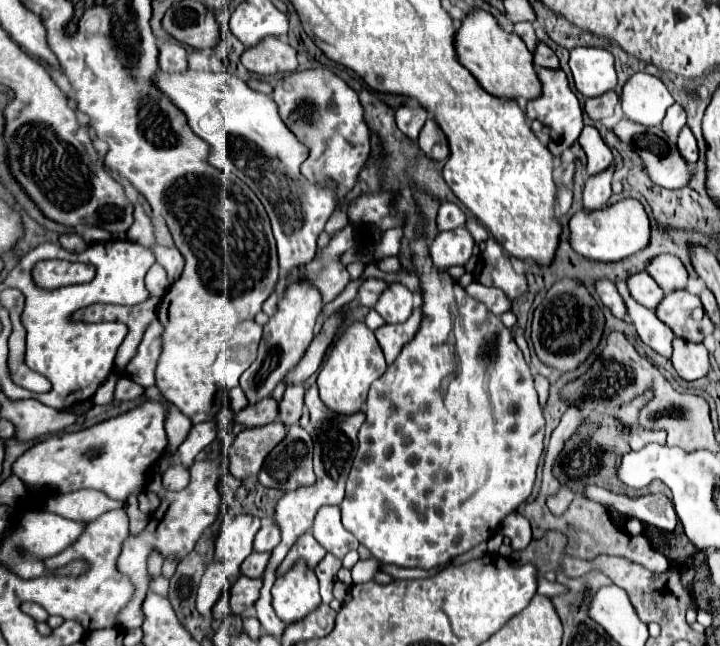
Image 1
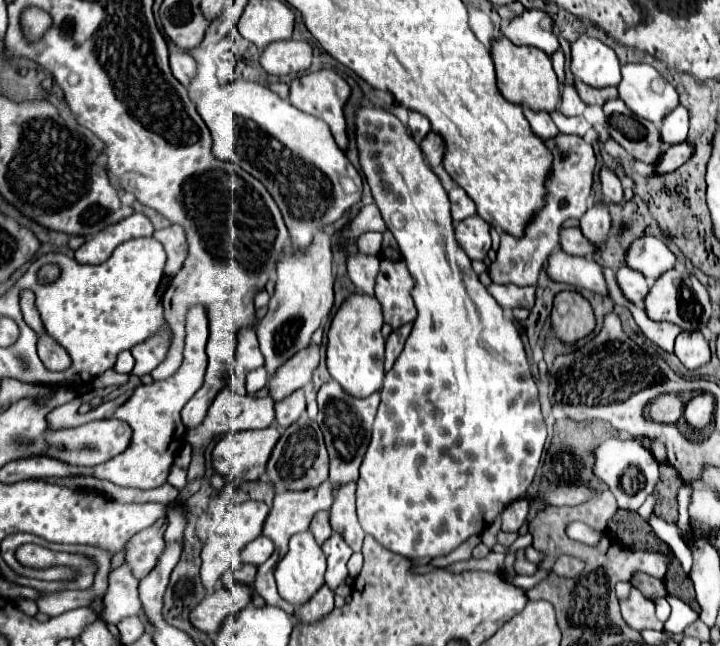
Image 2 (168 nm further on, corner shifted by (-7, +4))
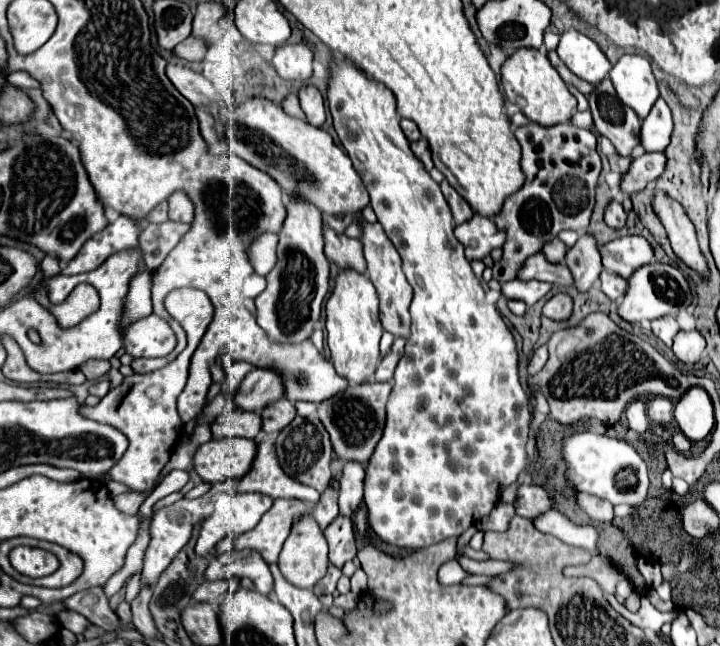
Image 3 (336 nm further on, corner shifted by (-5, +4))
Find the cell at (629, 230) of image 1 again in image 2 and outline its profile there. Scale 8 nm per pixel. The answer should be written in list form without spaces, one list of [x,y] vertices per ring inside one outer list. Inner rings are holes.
[[[568,227],[560,231],[560,245],[566,253],[570,255],[580,255],[580,257],[590,257],[594,255],[596,247],[592,245],[590,239],[584,237],[580,227]]]

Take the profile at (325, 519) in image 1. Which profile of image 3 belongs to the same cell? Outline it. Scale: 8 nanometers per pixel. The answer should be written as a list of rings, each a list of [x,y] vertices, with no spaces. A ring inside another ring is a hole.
[[[346,461],[340,477],[340,513],[352,517],[362,501],[364,489],[364,465],[358,461]]]

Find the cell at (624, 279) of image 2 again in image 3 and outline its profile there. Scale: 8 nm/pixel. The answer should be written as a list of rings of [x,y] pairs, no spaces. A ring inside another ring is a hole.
[[[608,271],[600,273],[600,289],[612,299],[622,299],[622,291],[626,289],[626,279],[618,279],[618,275],[610,275]]]

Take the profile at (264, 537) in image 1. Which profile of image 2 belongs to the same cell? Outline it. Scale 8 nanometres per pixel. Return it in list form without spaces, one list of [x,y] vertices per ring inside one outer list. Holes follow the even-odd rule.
[[[260,535],[260,539],[254,539],[252,543],[248,543],[248,547],[244,547],[240,559],[242,563],[254,563],[254,565],[262,565],[274,551],[274,543],[272,539],[268,539],[266,535]]]

